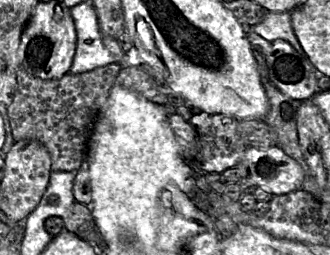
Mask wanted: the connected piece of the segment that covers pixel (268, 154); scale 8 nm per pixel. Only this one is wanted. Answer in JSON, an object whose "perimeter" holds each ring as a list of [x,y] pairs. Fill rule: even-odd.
{"perimeter":[[[277,146],[248,147],[241,164],[246,168],[247,177],[273,196],[302,188],[302,168]]]}

